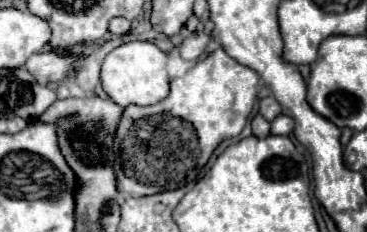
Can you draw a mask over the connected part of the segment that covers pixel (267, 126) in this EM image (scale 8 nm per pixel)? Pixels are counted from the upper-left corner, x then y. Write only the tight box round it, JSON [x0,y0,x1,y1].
[253,115,271,137]

